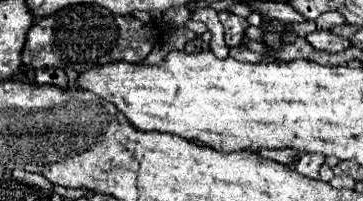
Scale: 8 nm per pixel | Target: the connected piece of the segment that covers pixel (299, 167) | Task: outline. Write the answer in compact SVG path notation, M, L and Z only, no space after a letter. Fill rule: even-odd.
M303 154L297 164L295 164L295 170L303 176L317 176L319 178L319 168L323 166L325 162L325 156L321 154Z

